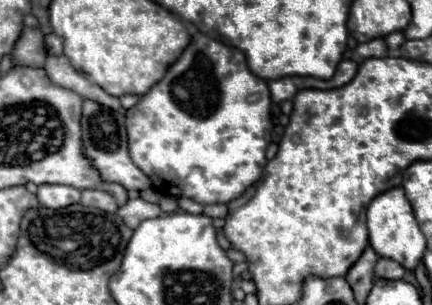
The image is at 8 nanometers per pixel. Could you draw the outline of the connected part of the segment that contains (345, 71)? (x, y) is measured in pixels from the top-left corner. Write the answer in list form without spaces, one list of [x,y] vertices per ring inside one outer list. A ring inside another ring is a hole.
[[[344,59],[334,77],[324,81],[324,79],[314,79],[314,77],[306,77],[304,79],[304,87],[314,87],[314,89],[334,89],[334,87],[342,87],[346,85],[354,75],[356,75],[356,69],[358,69],[358,63],[354,63],[352,59]]]

